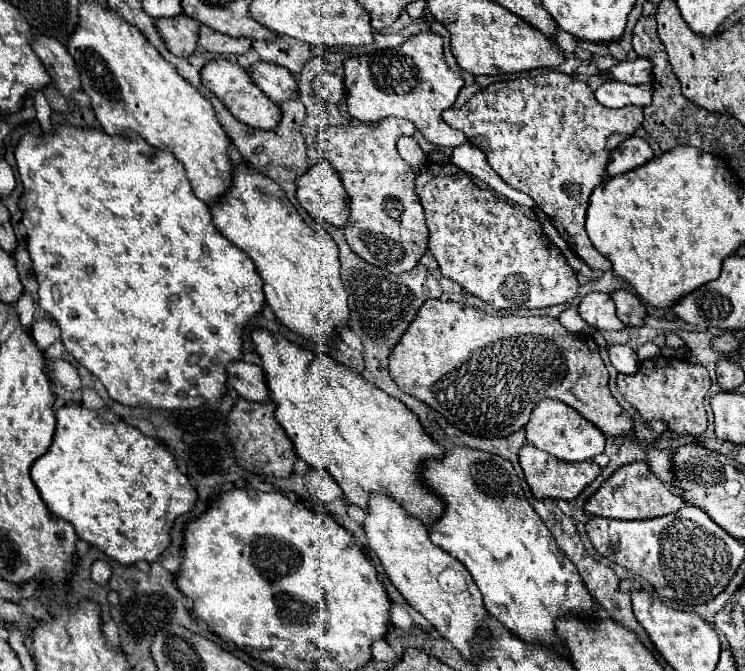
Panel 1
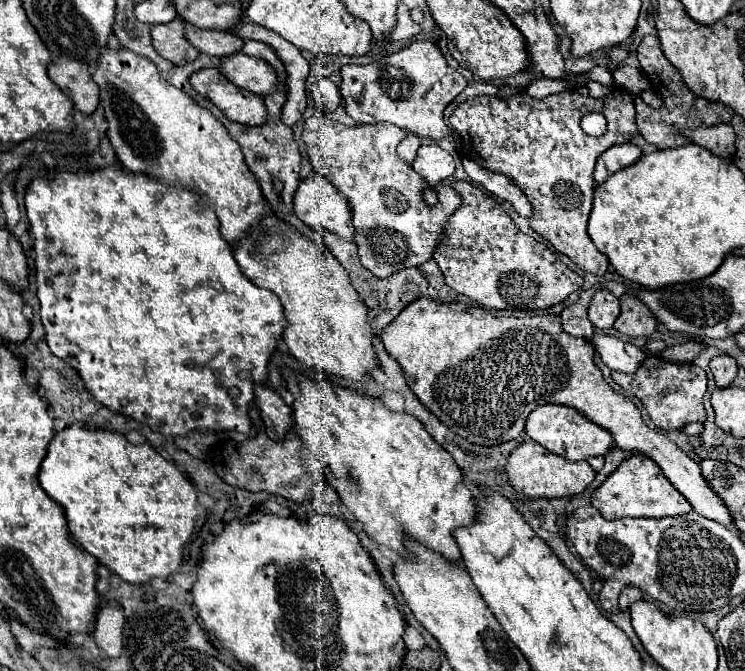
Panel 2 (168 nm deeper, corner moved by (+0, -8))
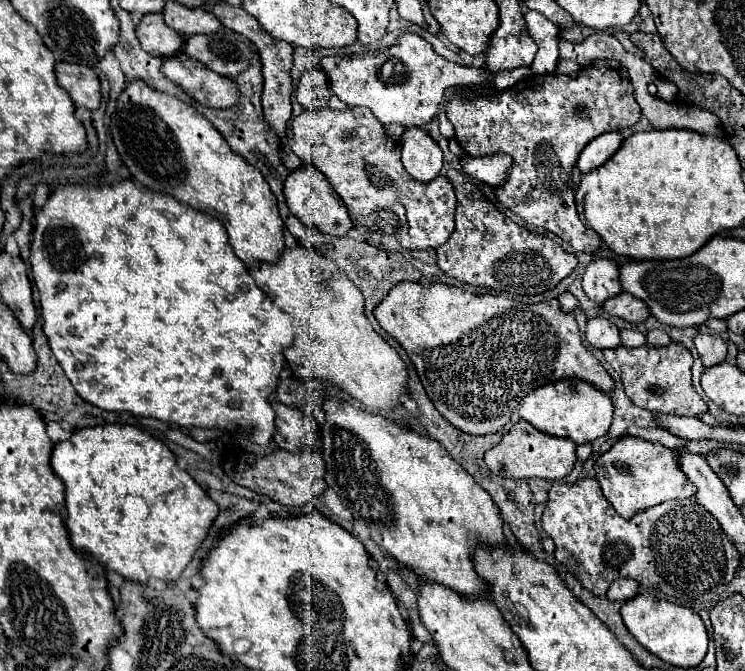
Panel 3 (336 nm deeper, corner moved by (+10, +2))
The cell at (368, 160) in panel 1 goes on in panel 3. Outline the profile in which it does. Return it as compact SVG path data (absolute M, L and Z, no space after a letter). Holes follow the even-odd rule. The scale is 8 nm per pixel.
M368 108L302 110L292 120L292 152L318 168L344 200L356 230L378 250L438 248L454 232L456 194L448 176L428 184L410 180L400 162L400 146L384 134L384 126Z

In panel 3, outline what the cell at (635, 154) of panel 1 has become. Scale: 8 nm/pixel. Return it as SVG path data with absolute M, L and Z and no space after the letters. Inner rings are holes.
M608 132L592 140L580 154L578 158L578 168L580 172L592 172L594 168L600 168L618 148L622 146L622 134L620 132Z

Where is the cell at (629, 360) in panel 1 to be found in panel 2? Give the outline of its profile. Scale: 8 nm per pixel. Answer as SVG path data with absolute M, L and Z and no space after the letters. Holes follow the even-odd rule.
M594 334L592 344L596 348L596 352L600 354L602 362L610 368L610 370L618 370L624 374L632 374L640 362L646 358L644 350L624 342L616 336L606 336L606 334Z

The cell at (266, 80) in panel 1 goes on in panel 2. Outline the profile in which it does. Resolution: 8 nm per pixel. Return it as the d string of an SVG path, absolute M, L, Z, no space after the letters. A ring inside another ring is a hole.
M244 52L220 58L220 72L238 88L254 92L258 96L266 96L276 88L276 74L272 66Z

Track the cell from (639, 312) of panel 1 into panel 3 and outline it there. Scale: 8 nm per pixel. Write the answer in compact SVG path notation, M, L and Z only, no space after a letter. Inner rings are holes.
M620 292L618 296L608 298L608 300L602 304L602 308L604 308L604 312L608 312L610 316L618 316L618 318L622 318L622 320L626 320L626 322L634 322L634 324L646 322L646 318L650 316L648 306L646 306L642 300L638 300L636 296L628 294L628 292Z

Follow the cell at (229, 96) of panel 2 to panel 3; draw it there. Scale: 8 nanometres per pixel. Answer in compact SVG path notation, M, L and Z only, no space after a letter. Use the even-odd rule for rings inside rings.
M178 52L164 62L166 76L176 82L188 96L198 100L200 104L208 104L212 108L234 108L240 100L238 84L226 76L220 76L198 60L192 60L188 54Z

